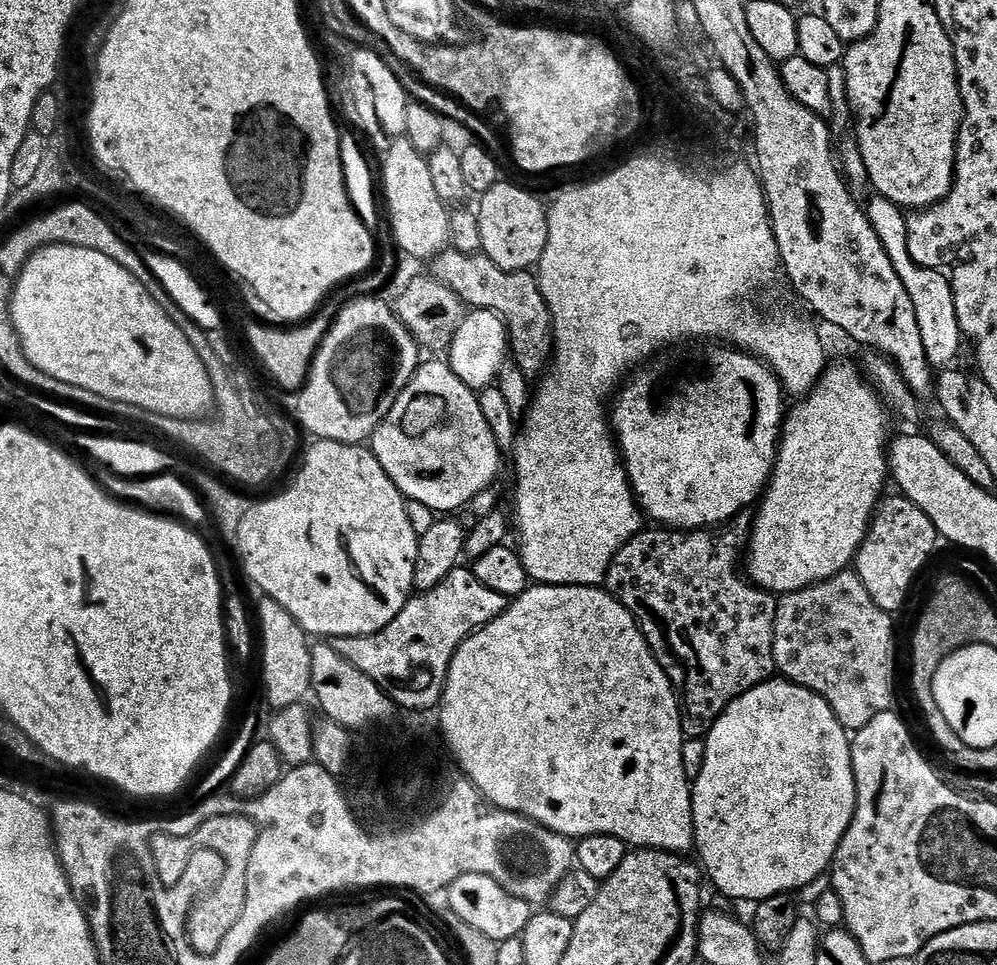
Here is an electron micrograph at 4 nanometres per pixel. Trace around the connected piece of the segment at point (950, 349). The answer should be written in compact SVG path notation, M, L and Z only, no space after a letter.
M879 194L875 195L864 209L871 229L878 235L878 240L886 250L894 272L898 274L899 281L910 295L927 361L930 362L933 371L941 372L949 369L960 352L962 342L964 343L963 328L957 317L957 306L954 302L951 281L941 272L932 271L914 262L909 253L908 221L903 209Z

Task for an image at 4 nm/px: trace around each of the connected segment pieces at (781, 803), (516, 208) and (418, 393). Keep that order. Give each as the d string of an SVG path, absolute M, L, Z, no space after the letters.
M773 678L765 684L754 686L746 694L742 694L712 724L704 740L704 761L702 770L694 777L692 784L692 825L694 826L695 855L700 855L699 863L703 871L712 879L712 884L724 896L732 900L752 900L759 902L775 896L786 896L799 893L801 888L810 886L831 869L832 859L836 857L838 846L854 818L856 809L856 779L852 769L852 741L848 729L838 722L834 710L818 694L809 688L803 688L790 680Z
M501 182L479 197L478 204L483 255L507 272L535 269L546 250L548 237L548 213L545 205L540 205L539 198L516 184Z
M440 358L432 359L429 364L428 361L421 363L412 381L404 387L402 394L398 394L390 414L386 414L376 433L370 437L370 447L382 464L382 470L390 474L390 482L398 486L405 500L413 505L421 504L432 512L440 512L436 514L456 514L454 512L459 508L467 509L476 494L497 483L502 451L479 406L477 393L460 381L451 363Z

